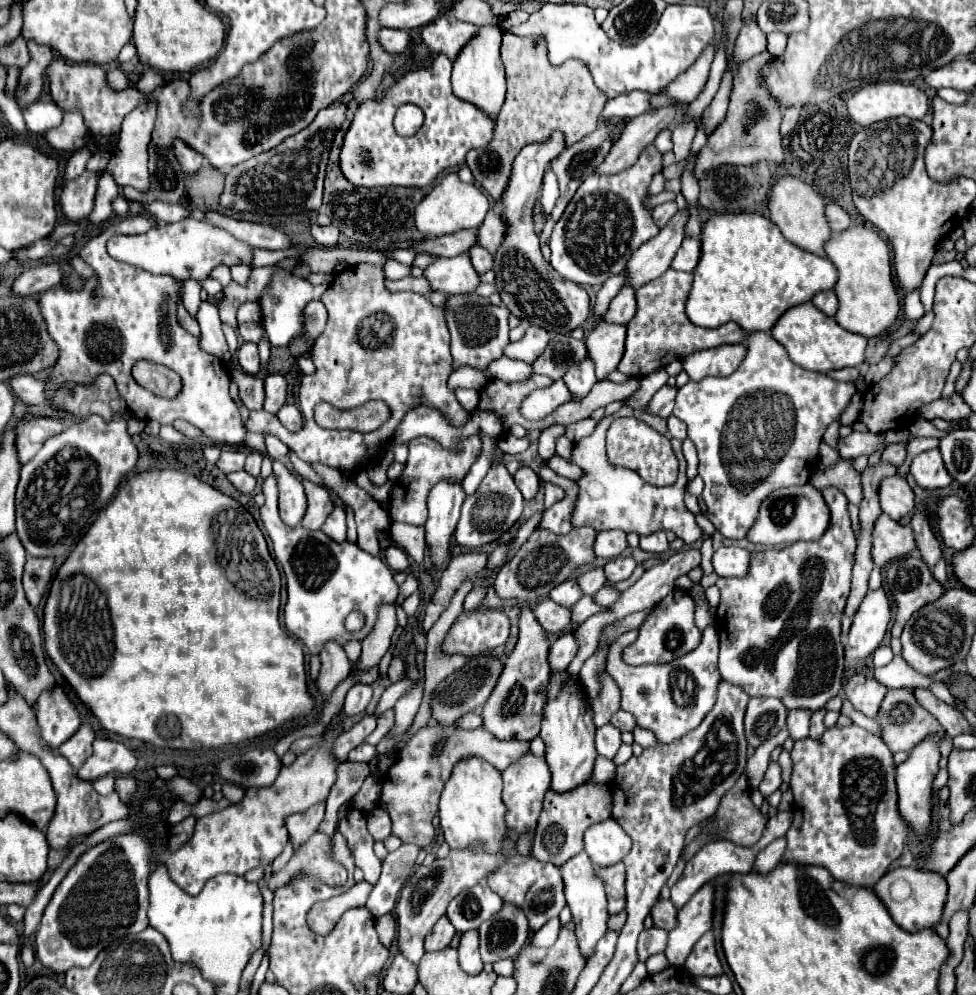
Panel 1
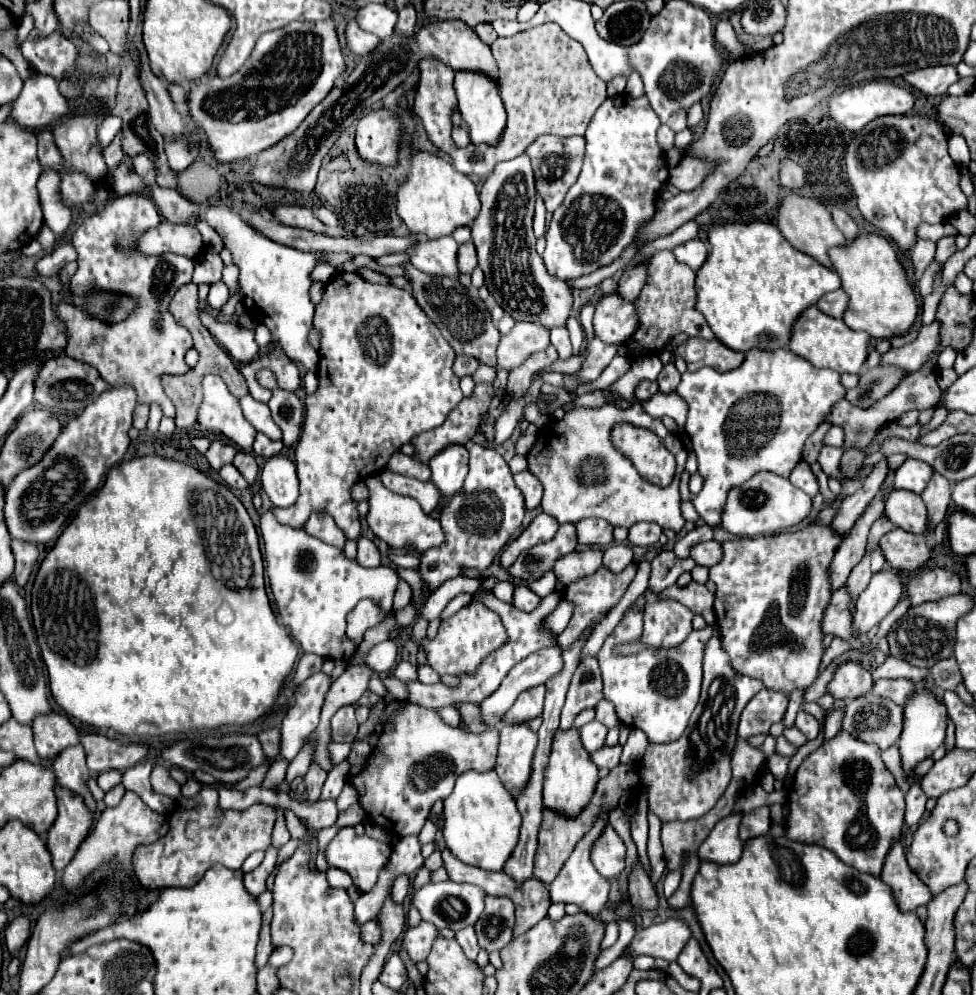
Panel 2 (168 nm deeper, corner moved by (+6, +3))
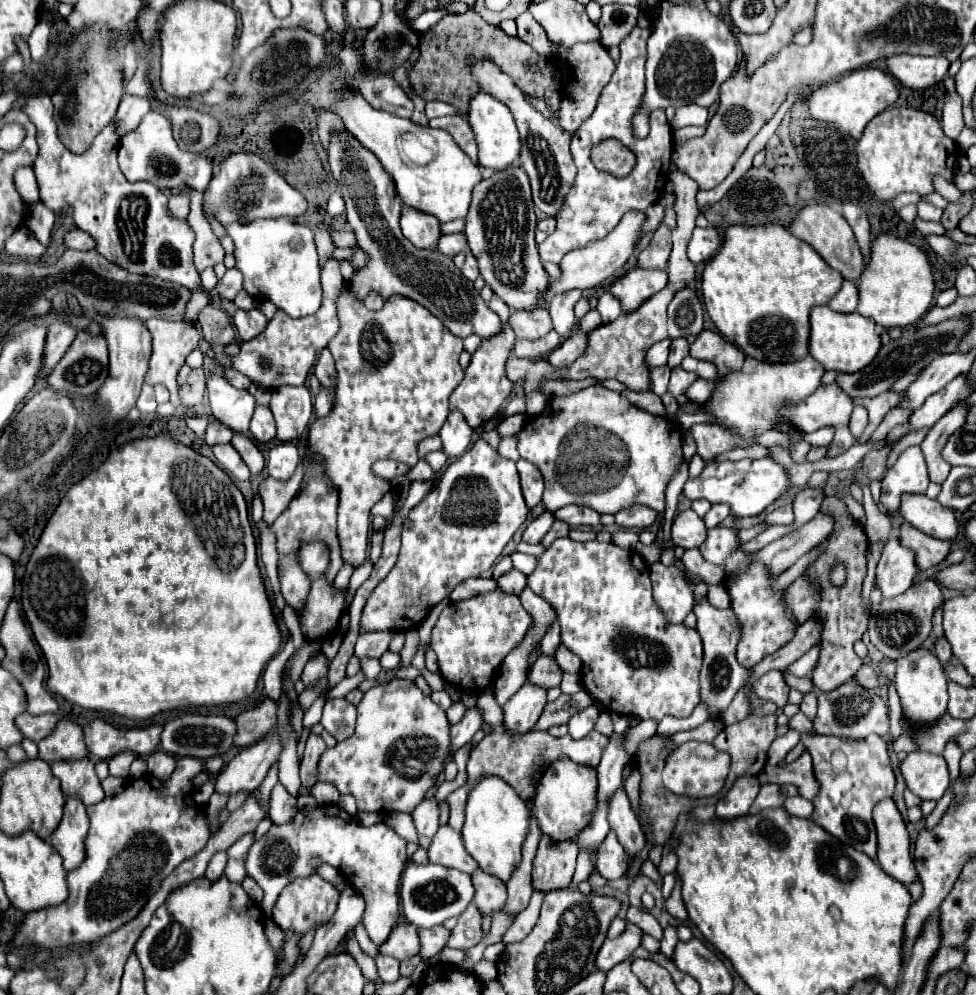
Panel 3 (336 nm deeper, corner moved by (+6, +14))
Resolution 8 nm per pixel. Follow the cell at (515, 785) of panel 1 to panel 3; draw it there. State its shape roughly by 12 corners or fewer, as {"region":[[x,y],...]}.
{"region":[[522,685],[504,705],[510,735],[534,729],[546,691]]}

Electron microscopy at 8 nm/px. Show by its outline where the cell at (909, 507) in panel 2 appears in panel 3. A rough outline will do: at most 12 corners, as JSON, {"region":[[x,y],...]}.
{"region":[[904,493],[900,517],[936,539],[958,535],[954,511]]}

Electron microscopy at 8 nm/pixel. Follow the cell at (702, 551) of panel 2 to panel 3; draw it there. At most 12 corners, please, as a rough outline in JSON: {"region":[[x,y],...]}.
{"region":[[692,509],[678,513],[672,541],[698,549],[706,541],[704,521]]}

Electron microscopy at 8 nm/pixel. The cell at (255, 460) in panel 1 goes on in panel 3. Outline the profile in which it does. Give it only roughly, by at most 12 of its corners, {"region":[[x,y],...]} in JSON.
{"region":[[234,433],[232,447],[252,475],[264,471],[264,455],[250,437]]}

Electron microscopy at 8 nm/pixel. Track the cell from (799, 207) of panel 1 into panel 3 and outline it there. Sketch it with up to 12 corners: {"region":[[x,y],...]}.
{"region":[[824,203],[804,205],[790,233],[844,279],[864,259],[842,217]]}

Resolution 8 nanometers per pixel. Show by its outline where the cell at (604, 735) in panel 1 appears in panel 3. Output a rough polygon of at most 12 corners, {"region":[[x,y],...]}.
{"region":[[594,705],[574,715],[568,733],[574,739],[594,729],[598,711]]}

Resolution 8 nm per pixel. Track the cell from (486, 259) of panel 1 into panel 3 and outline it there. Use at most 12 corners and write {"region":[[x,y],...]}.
{"region":[[464,233],[444,235],[438,251],[454,257],[466,251]]}

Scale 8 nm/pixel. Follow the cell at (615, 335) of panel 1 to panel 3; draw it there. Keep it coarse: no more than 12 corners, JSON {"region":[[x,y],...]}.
{"region":[[636,267],[608,293],[634,313],[668,285],[666,271]]}

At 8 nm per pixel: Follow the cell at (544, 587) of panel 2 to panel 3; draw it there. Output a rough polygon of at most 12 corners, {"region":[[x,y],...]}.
{"region":[[514,553],[514,569],[524,575],[534,573],[538,559],[524,553]]}

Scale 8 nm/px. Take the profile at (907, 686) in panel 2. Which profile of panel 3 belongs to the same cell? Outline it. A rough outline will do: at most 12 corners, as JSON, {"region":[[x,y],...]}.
{"region":[[870,665],[856,673],[858,683],[868,689],[878,687],[878,675]]}

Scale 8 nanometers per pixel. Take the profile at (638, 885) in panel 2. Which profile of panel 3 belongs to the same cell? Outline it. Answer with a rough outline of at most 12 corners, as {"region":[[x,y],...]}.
{"region":[[624,789],[610,801],[610,827],[630,861],[646,837]]}

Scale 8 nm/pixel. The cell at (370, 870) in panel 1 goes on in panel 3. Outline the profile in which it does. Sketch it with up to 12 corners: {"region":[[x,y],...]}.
{"region":[[336,805],[298,811],[250,847],[270,919],[294,877],[330,863],[366,901],[380,947],[400,921],[406,841]]}

